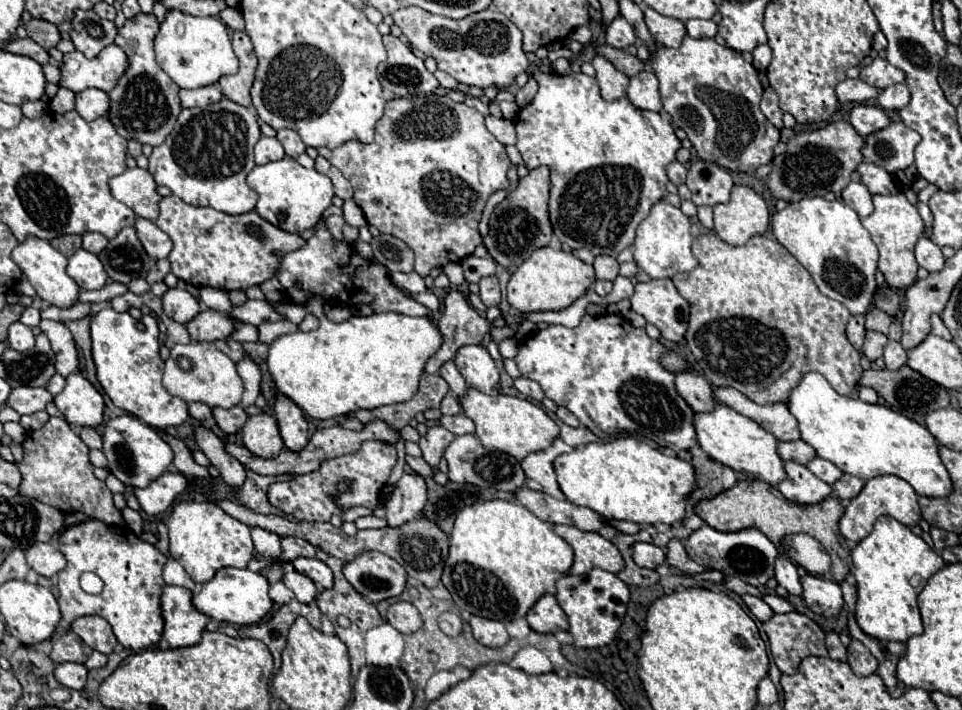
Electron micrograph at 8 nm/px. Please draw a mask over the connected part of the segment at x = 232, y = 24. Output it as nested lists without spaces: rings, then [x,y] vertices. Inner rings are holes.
[[[225,7],[223,11],[219,11],[219,19],[231,29],[231,31],[241,31],[245,27],[243,23],[243,17],[239,13],[239,9],[231,9],[231,7]]]

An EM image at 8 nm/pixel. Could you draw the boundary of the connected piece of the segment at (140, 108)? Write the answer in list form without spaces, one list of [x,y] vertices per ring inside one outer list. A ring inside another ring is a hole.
[[[139,13],[133,19],[127,19],[125,25],[117,31],[115,45],[119,45],[127,59],[129,67],[119,79],[119,83],[107,93],[109,95],[109,119],[115,125],[117,133],[123,139],[135,139],[139,143],[147,143],[157,147],[165,141],[165,137],[173,131],[175,121],[181,113],[179,103],[179,87],[171,81],[171,77],[155,63],[155,35],[159,33],[159,23],[155,15]]]

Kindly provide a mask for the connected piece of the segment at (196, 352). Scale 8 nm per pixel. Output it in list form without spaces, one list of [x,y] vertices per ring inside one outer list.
[[[191,341],[185,345],[171,347],[171,355],[165,361],[163,387],[169,395],[175,395],[187,403],[205,403],[213,407],[235,407],[243,395],[243,381],[235,369],[235,363],[219,351],[213,343]]]

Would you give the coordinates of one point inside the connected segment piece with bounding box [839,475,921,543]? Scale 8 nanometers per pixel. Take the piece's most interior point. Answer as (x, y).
(885, 495)

